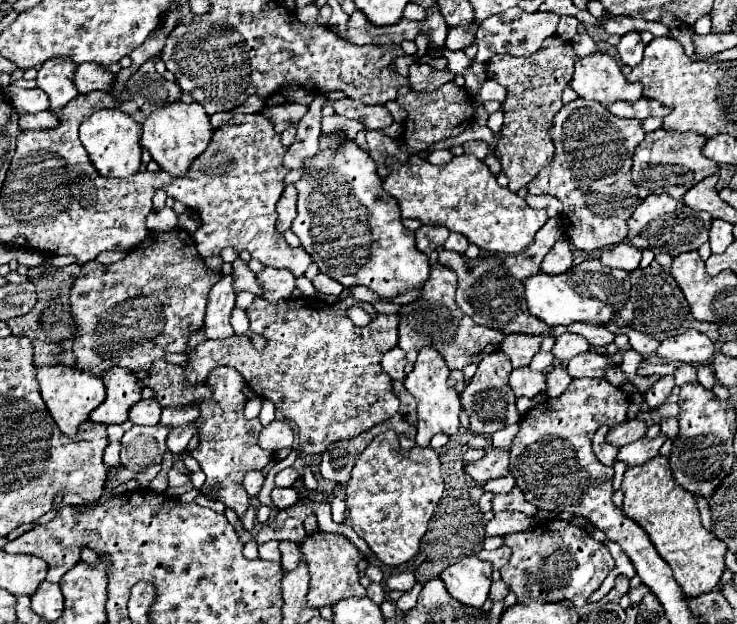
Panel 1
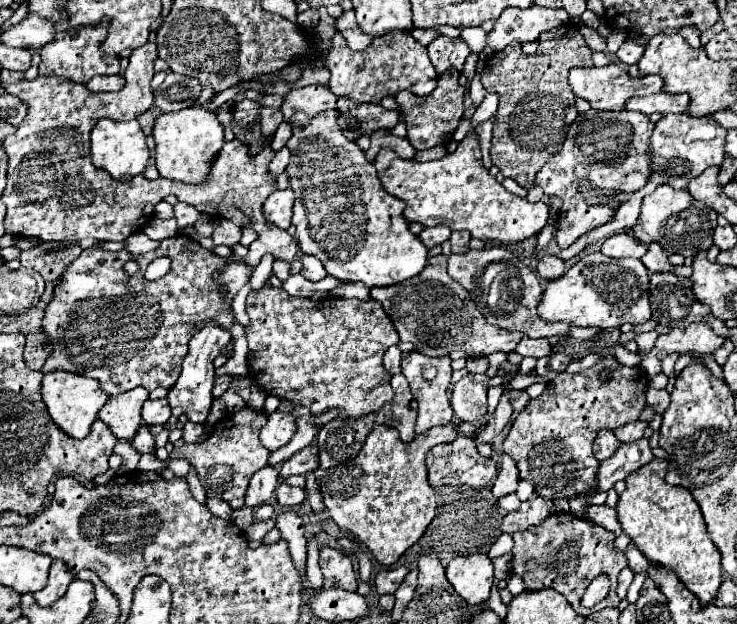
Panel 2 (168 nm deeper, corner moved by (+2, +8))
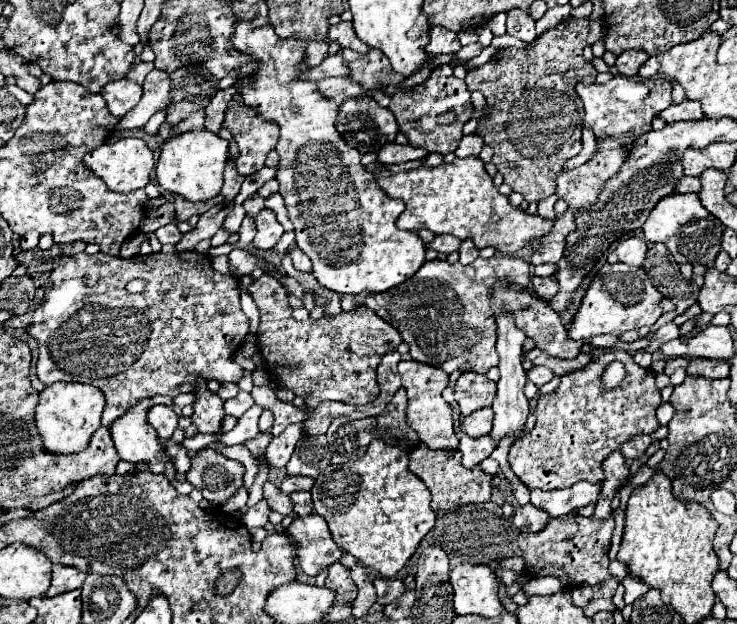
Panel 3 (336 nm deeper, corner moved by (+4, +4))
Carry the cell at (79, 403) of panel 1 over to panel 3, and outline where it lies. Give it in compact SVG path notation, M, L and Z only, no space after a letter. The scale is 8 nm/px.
M56 382L40 392L36 406L36 424L44 440L44 448L56 454L74 454L88 446L90 436L100 428L106 400L98 388L80 382Z

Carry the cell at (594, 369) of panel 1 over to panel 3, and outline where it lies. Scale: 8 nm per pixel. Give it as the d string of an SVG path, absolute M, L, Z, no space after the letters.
M534 366L532 370L526 372L526 376L528 376L528 380L532 380L540 388L542 384L546 384L554 378L554 372L550 368L544 368L544 366Z

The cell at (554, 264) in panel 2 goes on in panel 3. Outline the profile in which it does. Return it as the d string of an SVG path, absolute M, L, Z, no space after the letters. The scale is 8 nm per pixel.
M554 274L552 276L532 276L530 282L532 282L536 296L540 296L544 300L550 300L558 292L558 280Z

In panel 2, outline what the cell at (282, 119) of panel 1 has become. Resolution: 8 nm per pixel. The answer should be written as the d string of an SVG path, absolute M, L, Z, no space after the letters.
M312 84L300 90L292 90L282 104L282 112L284 112L284 120L290 120L292 114L296 112L306 112L306 114L316 114L322 110L330 110L336 108L336 96L322 84Z

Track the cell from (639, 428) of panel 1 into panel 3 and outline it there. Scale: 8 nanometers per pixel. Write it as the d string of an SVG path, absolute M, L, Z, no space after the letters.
M648 434L632 436L632 438L628 438L628 440L620 446L620 452L622 452L626 458L640 458L640 456L646 452L646 448L648 448L650 442L652 442L652 438L650 438Z

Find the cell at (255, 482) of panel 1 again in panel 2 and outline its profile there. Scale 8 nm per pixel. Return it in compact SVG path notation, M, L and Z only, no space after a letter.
M264 466L250 480L250 486L248 486L248 492L246 492L246 506L256 508L256 506L266 504L272 498L276 486L278 486L278 472L276 472L276 468Z

